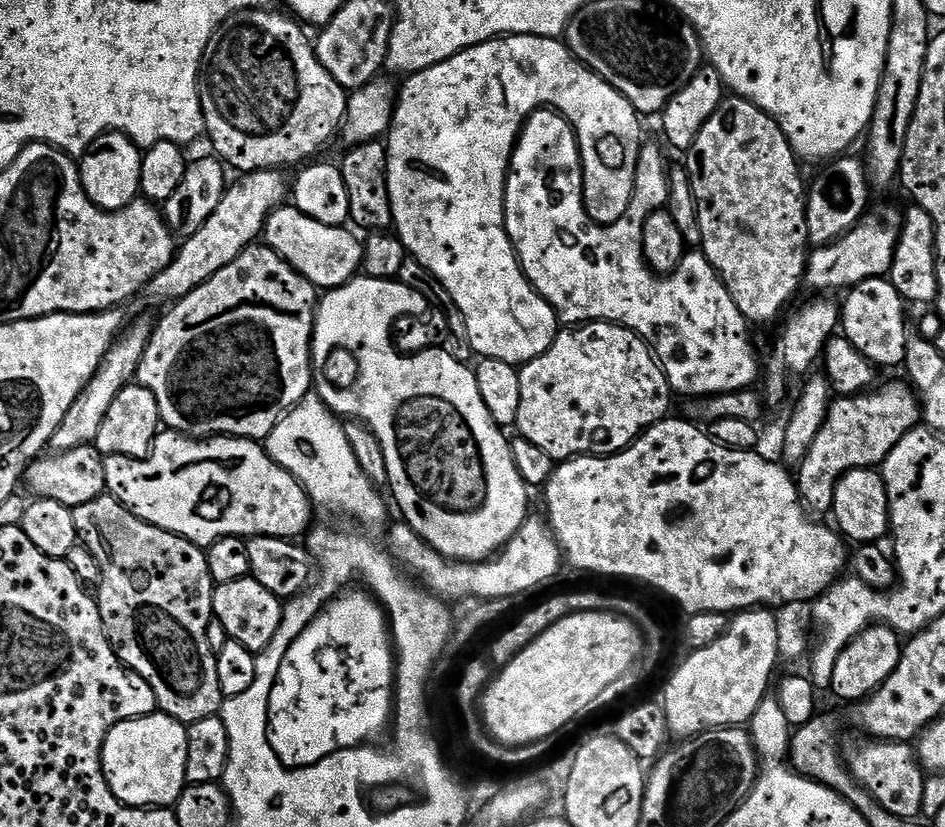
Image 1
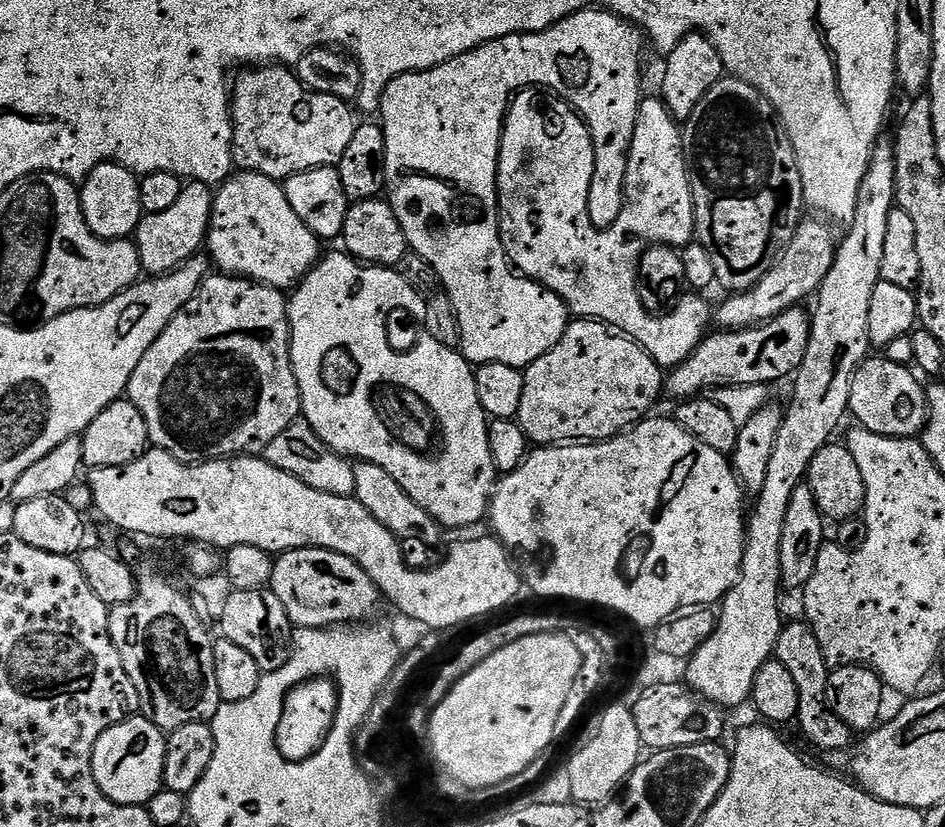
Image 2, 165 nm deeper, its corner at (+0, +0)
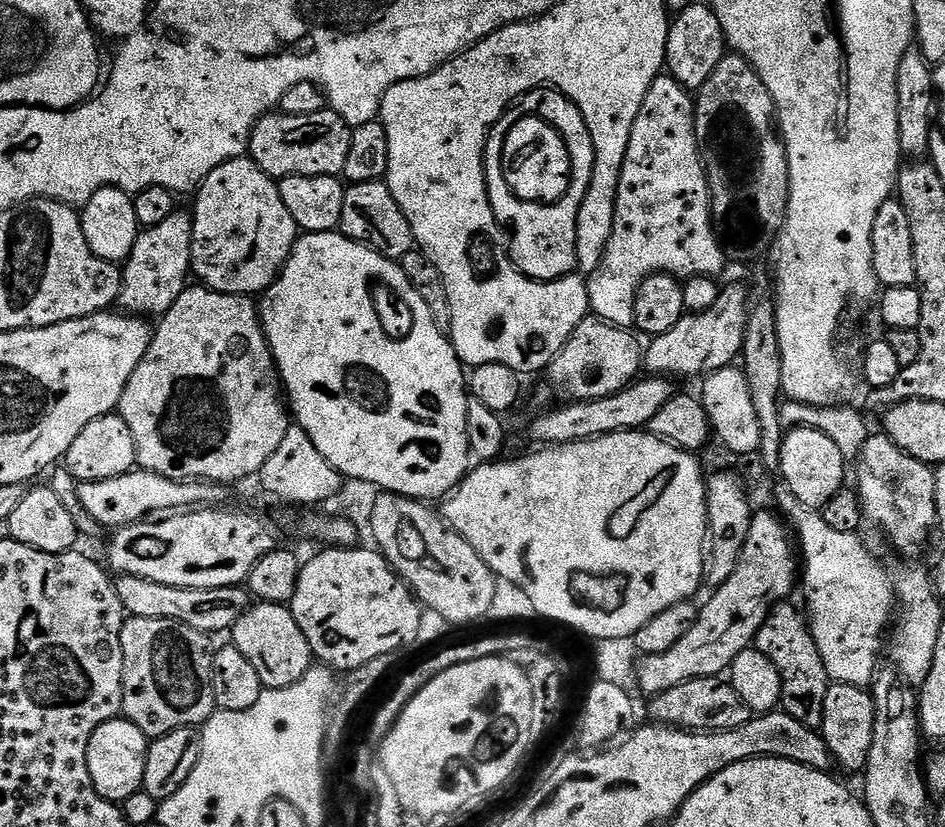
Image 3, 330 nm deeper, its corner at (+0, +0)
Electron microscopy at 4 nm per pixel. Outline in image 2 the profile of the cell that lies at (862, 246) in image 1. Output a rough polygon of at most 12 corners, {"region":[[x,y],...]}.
{"region":[[800,306],[752,328],[713,331],[667,373],[683,402],[772,386],[802,366]]}

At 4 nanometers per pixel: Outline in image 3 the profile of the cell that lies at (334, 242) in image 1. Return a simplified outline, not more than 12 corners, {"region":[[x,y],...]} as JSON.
{"region":[[250,158],[200,183],[192,272],[255,297],[298,229],[279,183]]}

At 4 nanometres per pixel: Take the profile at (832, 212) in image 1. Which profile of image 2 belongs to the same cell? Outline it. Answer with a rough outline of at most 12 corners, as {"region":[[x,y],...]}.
{"region":[[801,219],[750,291],[715,309],[721,329],[764,324],[819,293],[838,240]]}

